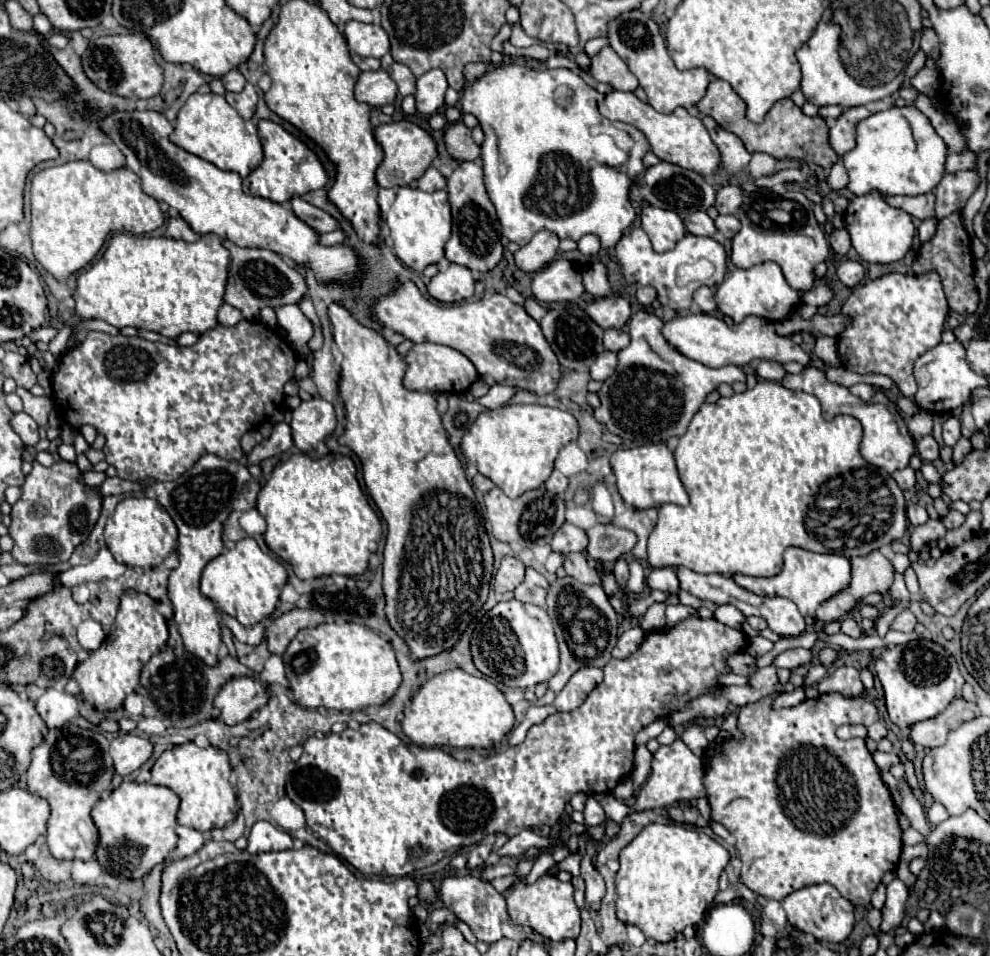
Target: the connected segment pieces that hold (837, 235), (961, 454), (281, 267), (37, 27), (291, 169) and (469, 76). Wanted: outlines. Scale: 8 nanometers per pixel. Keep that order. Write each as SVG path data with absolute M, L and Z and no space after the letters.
M835 230L827 240L829 240L829 246L833 248L833 252L837 256L845 256L851 248L851 240L849 240L847 230Z
M961 438L961 440L953 446L953 464L955 464L955 466L961 464L963 458L965 458L971 450L973 450L973 448L971 448L971 442L969 442L967 438Z
M225 240L225 246L231 252L229 262L229 282L225 292L225 302L239 308L247 320L257 320L259 310L269 308L281 308L285 304L299 304L303 296L307 294L307 282L303 274L295 268L291 268L279 254L271 250L259 250L259 248L241 248L229 240Z
M39 13L33 17L33 29L44 36L52 31L52 25L44 14Z
M261 120L259 126L259 138L263 144L265 158L263 162L243 180L243 192L249 196L259 196L267 198L273 202L289 202L295 196L303 196L311 190L323 188L329 180L325 166L317 158L317 154L299 138L289 134L281 124L275 124L271 120Z
M475 62L475 64L467 64L465 68L463 68L463 76L465 76L465 80L467 82L473 82L473 80L477 80L479 76L483 76L483 72L487 70L487 66L483 64L483 62Z

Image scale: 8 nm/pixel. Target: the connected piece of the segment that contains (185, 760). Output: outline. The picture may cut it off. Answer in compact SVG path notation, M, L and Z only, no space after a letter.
M195 742L173 746L165 750L151 768L151 782L171 788L180 798L177 822L195 830L223 828L239 814L237 794L231 784L231 764L221 748L199 748Z

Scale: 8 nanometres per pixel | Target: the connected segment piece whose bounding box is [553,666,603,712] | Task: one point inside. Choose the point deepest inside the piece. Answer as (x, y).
(583, 681)

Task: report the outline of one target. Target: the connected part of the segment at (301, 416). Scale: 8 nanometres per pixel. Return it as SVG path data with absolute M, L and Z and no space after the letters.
M311 398L307 402L301 402L299 408L293 410L291 430L295 446L303 452L309 452L335 430L333 406L323 398Z

